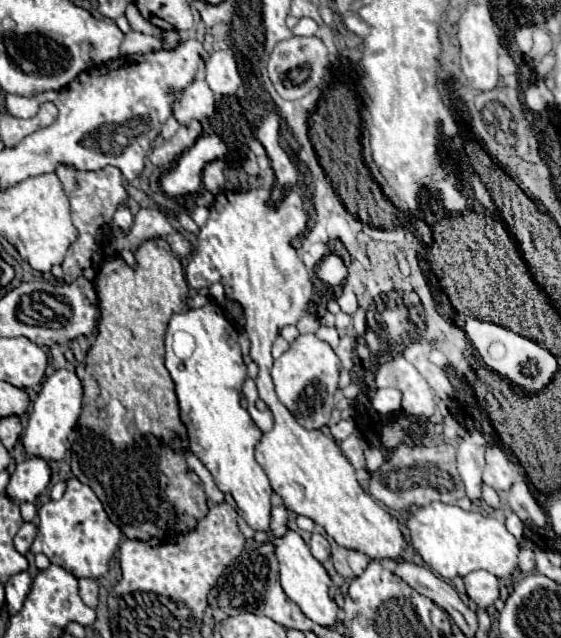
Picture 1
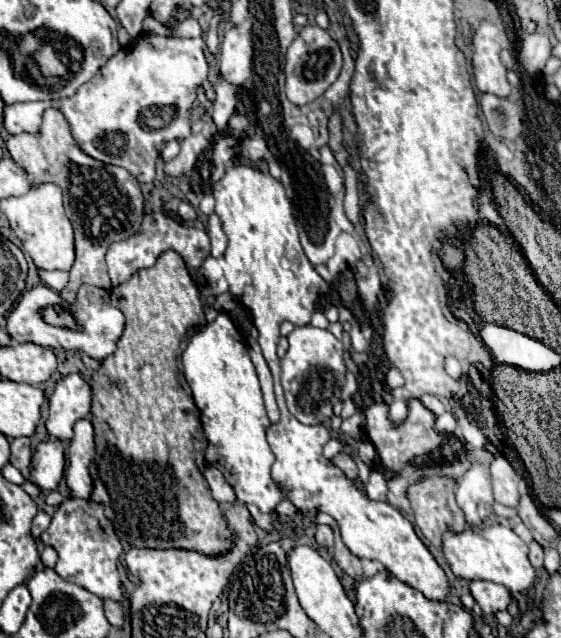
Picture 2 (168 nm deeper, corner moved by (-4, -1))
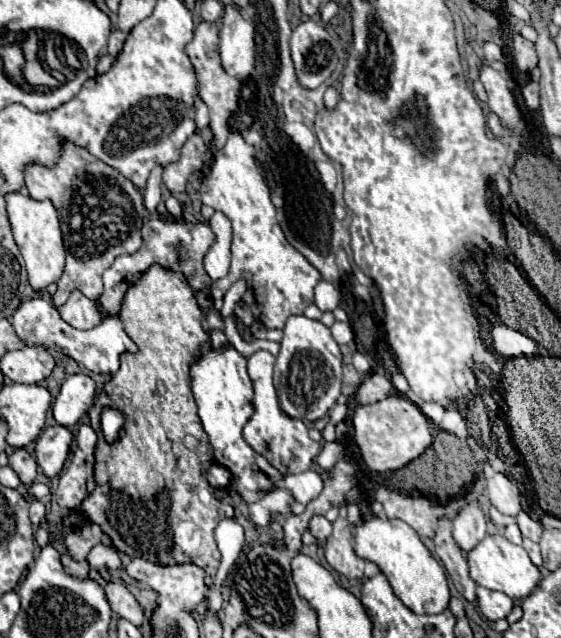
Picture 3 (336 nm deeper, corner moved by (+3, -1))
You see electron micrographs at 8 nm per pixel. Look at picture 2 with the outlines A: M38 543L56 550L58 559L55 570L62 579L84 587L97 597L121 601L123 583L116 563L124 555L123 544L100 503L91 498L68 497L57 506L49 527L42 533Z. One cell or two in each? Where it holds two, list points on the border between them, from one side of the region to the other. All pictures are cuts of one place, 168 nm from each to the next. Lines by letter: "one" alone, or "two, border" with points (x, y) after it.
A: one

